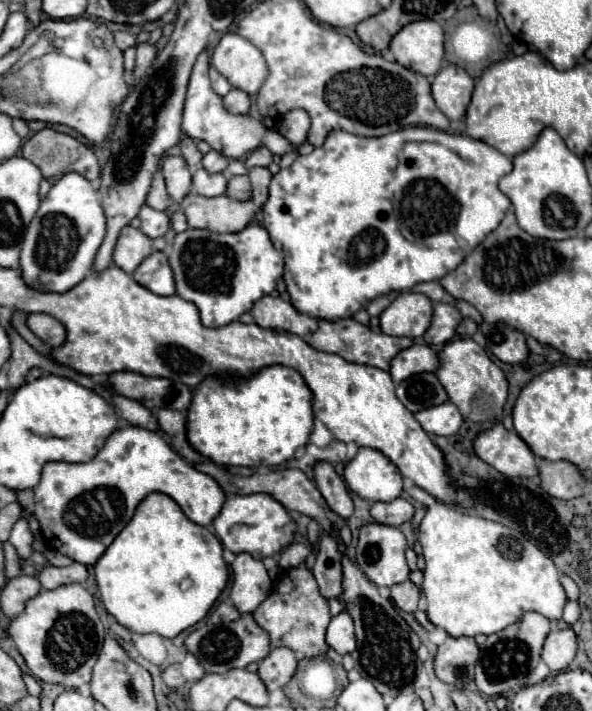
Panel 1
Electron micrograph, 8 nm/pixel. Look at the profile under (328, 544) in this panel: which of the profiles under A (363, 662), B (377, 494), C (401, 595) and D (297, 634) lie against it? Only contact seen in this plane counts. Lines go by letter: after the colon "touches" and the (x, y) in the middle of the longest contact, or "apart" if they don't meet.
A: touches (342, 576)
B: apart
C: apart
D: touches (318, 585)

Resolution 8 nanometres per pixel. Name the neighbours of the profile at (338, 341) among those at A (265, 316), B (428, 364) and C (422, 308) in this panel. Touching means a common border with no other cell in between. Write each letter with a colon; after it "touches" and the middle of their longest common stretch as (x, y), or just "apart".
A: touches (314, 331)
B: touches (398, 353)
C: touches (398, 336)

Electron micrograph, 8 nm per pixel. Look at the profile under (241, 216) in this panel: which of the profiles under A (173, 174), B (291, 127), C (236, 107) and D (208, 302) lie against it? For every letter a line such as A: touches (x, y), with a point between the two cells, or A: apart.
A: touches (183, 198)
B: apart
C: apart
D: touches (222, 232)

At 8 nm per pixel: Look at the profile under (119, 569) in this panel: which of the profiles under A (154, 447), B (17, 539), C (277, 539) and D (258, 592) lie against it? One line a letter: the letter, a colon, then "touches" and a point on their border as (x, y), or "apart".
A: touches (135, 510)
B: apart
C: touches (218, 538)
D: touches (230, 570)

